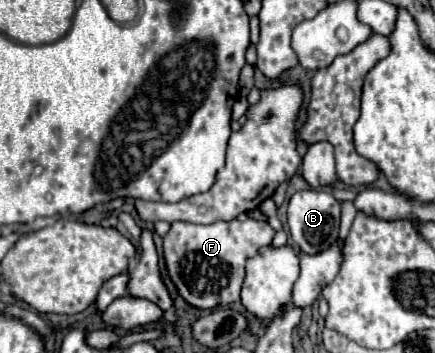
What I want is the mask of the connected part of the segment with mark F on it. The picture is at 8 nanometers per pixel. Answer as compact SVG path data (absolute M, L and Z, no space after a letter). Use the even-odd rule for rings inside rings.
M218 220L212 224L174 222L164 236L164 258L170 278L174 280L182 298L196 308L214 308L218 304L228 306L240 300L240 288L244 282L244 264L248 256L254 256L260 246L270 244L274 230L268 222L258 220Z

